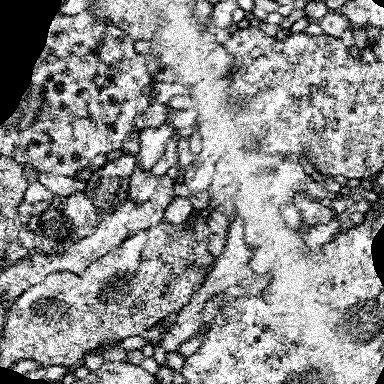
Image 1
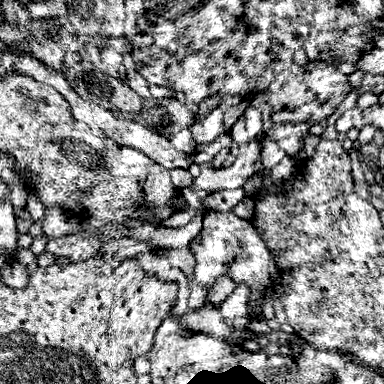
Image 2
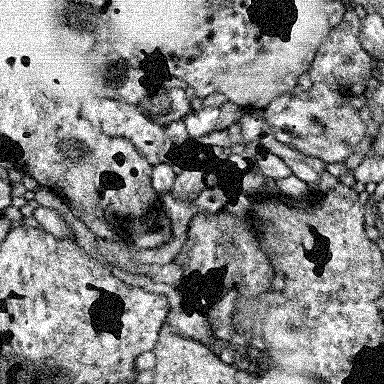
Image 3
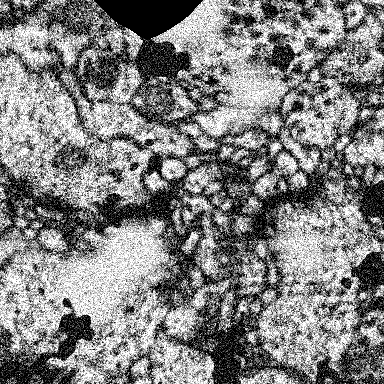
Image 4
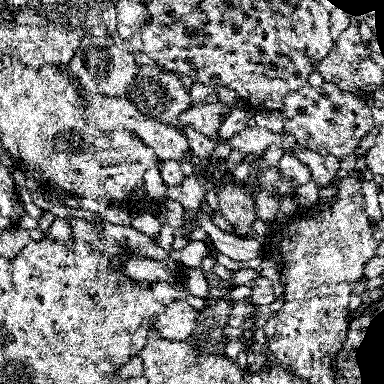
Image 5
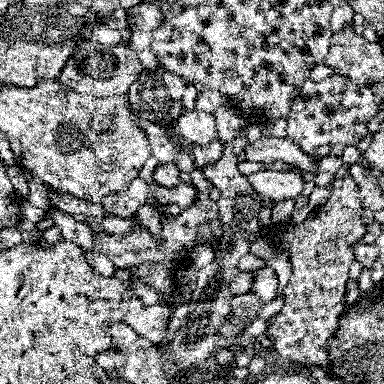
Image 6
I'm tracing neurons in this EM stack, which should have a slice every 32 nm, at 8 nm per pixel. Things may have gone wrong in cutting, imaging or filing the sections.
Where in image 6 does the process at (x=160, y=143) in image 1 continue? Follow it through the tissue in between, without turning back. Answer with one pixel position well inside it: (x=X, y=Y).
(x=195, y=128)

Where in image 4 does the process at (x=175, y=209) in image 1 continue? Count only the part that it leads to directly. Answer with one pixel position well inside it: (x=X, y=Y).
(x=174, y=170)

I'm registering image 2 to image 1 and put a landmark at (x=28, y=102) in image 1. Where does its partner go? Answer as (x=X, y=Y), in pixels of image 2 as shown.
(x=188, y=3)

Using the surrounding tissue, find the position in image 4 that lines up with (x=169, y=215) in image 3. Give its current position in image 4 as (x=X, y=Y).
(x=180, y=202)

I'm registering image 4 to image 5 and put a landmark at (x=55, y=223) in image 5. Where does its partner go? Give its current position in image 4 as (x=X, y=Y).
(x=44, y=233)

